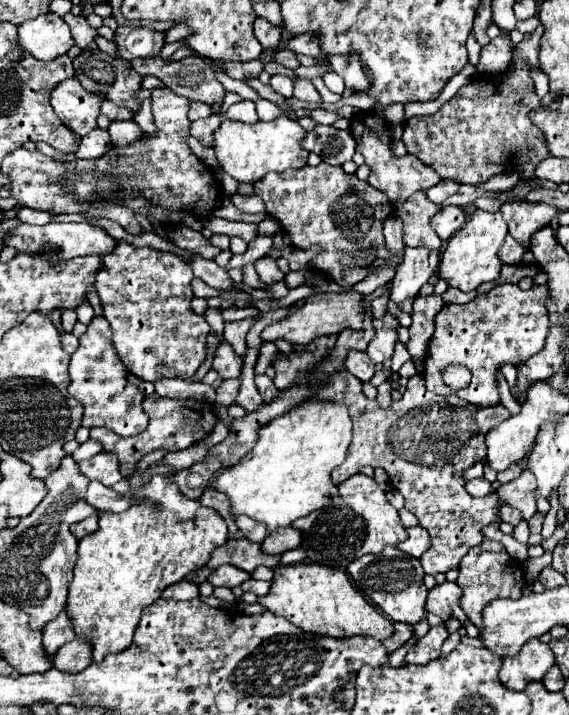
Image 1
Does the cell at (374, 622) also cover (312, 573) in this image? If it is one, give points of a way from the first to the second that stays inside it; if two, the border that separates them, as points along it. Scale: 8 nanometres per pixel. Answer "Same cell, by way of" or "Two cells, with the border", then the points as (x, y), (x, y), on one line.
Same cell, by way of (340, 600)

